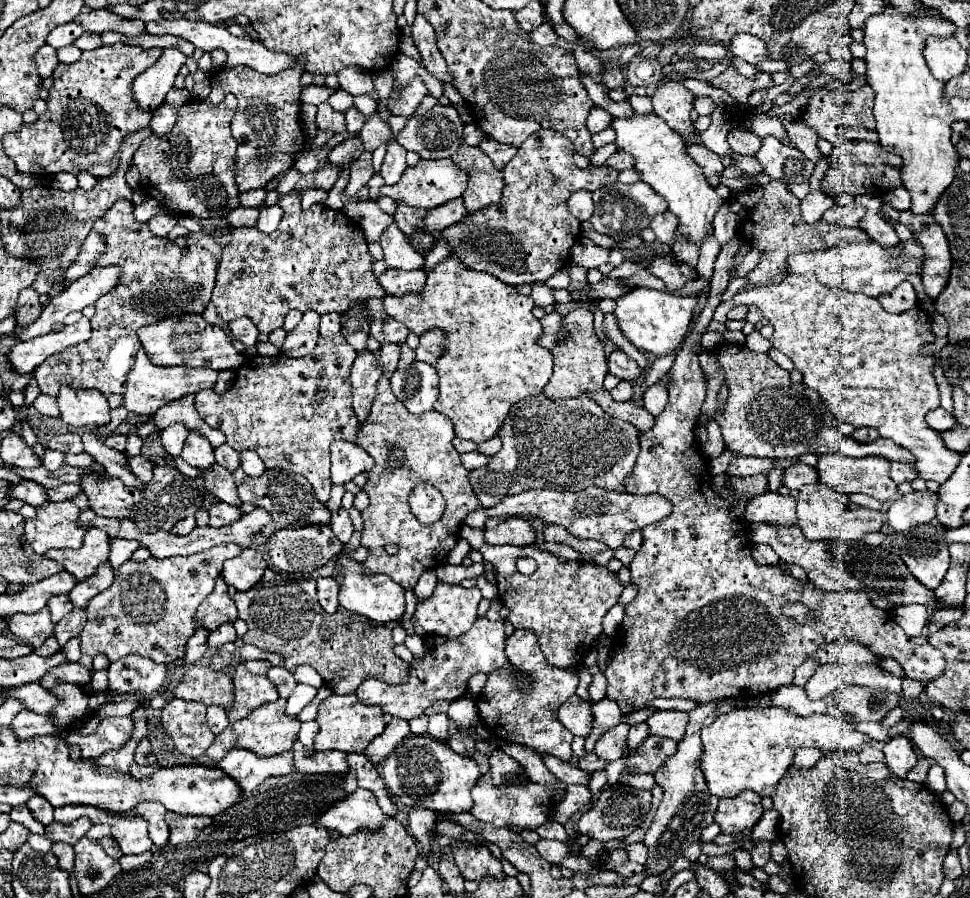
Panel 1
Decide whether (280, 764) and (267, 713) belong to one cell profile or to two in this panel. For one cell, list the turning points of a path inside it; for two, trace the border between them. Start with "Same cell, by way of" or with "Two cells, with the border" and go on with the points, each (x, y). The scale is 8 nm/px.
Two cells, with the border (214, 763), (218, 763), (234, 748), (251, 749), (253, 753), (261, 757), (275, 756), (276, 754), (289, 752), (293, 749)

